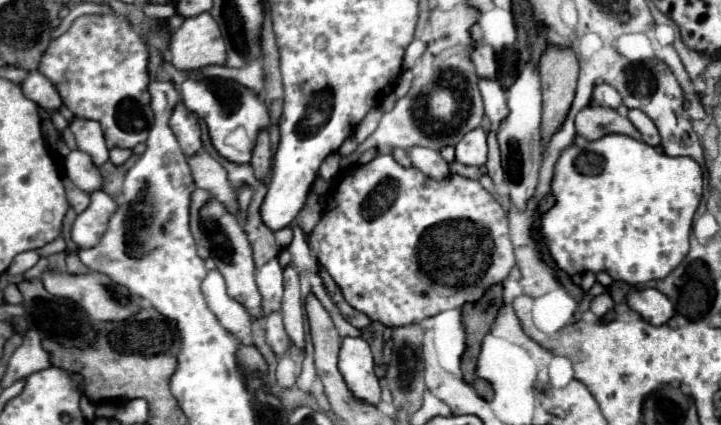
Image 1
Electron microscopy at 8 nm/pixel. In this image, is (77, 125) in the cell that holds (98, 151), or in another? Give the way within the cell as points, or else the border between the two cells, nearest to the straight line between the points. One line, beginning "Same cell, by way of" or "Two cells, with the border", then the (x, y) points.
Same cell, by way of (88, 143)

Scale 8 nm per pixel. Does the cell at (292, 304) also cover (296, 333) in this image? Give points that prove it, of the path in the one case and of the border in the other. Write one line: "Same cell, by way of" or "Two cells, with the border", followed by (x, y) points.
Same cell, by way of (293, 319)

